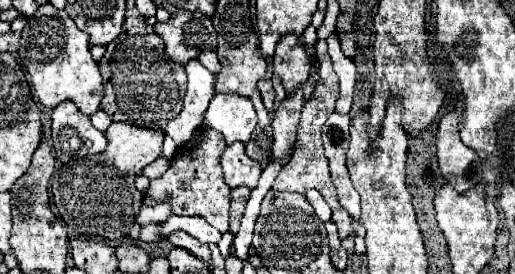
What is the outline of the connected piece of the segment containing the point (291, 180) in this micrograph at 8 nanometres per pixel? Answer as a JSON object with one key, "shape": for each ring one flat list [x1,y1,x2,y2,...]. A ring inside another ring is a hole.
{"shape":[[318,40,316,42,316,58,320,62,320,78,316,82,312,98,304,102,304,108,302,108,302,114,300,114,300,122,298,122,298,138,296,138,296,146,294,146,292,158,282,168,280,176,274,180,272,188,280,190,280,192,297,192,300,194,305,194,308,188,316,188,324,196,328,206,332,208,332,222,338,226,338,236,344,240,352,232,352,218,338,204,336,190,334,190,334,184,330,180,330,172,328,172,328,160,324,156,322,140,320,140,320,130,322,130,326,118,334,112,334,104,338,100,338,76,334,74,332,60,330,60,328,48,326,48,326,40]]}

